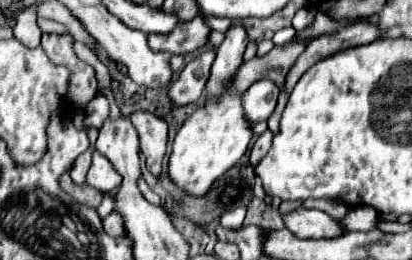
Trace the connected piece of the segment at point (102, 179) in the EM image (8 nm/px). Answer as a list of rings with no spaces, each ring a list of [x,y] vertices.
[[[93,154],[93,164],[87,174],[87,184],[97,188],[99,192],[111,192],[121,186],[121,174],[115,172],[115,168],[101,156]]]

